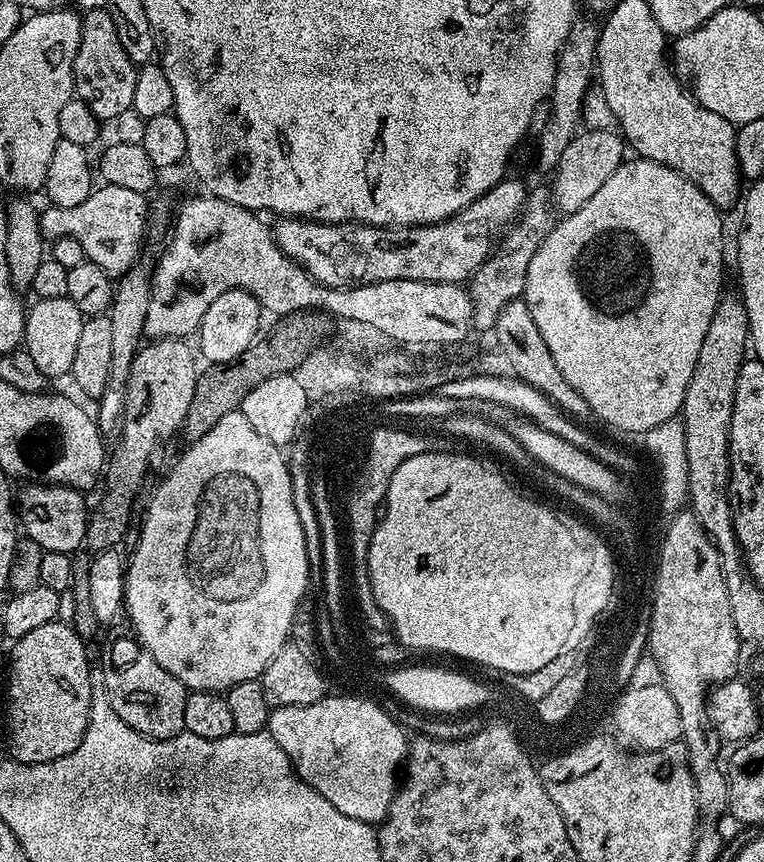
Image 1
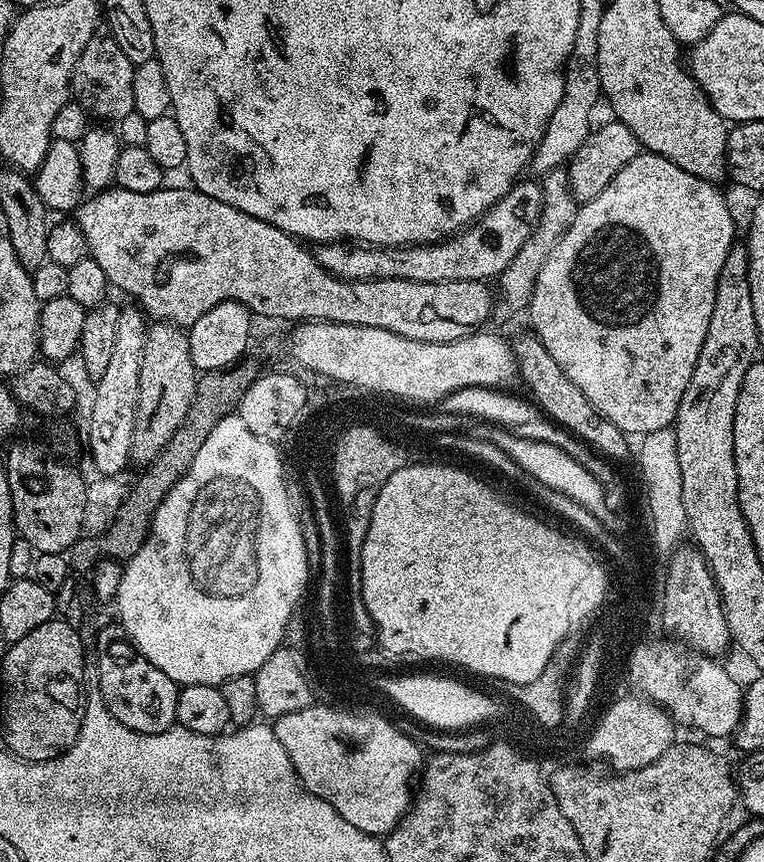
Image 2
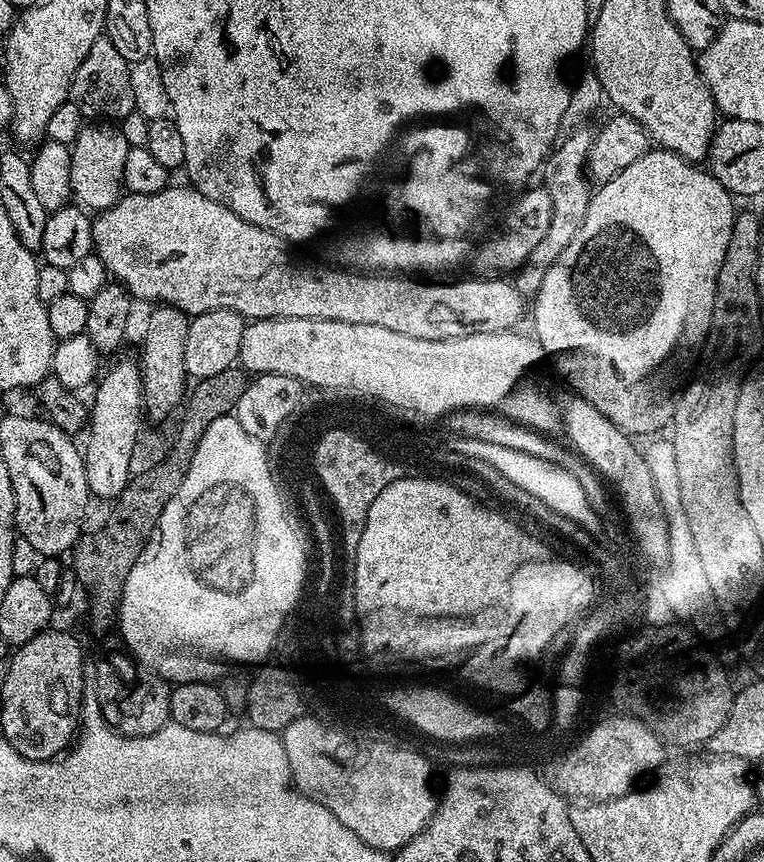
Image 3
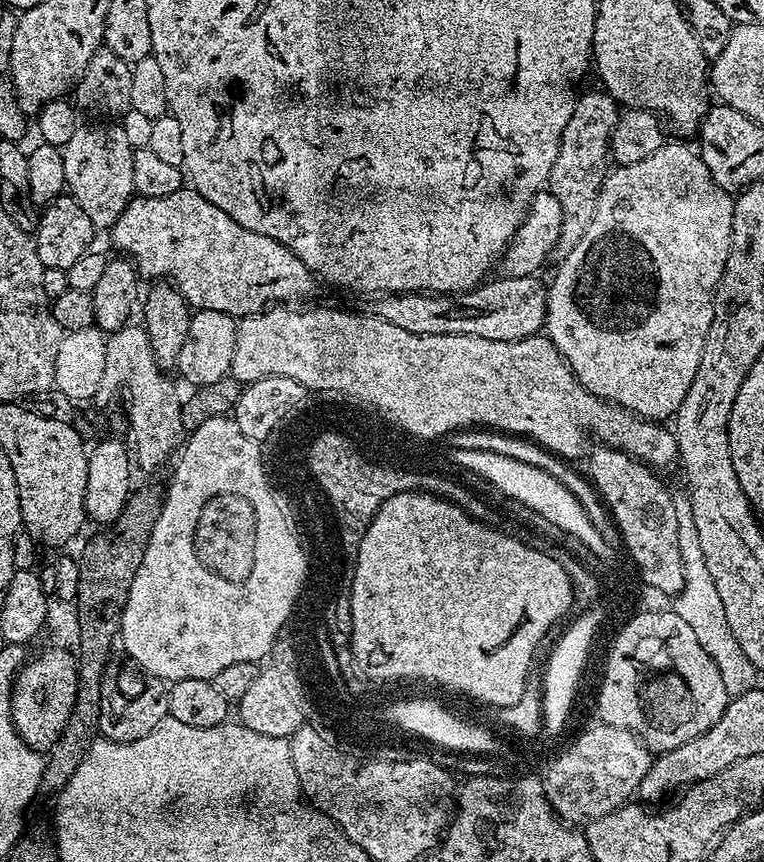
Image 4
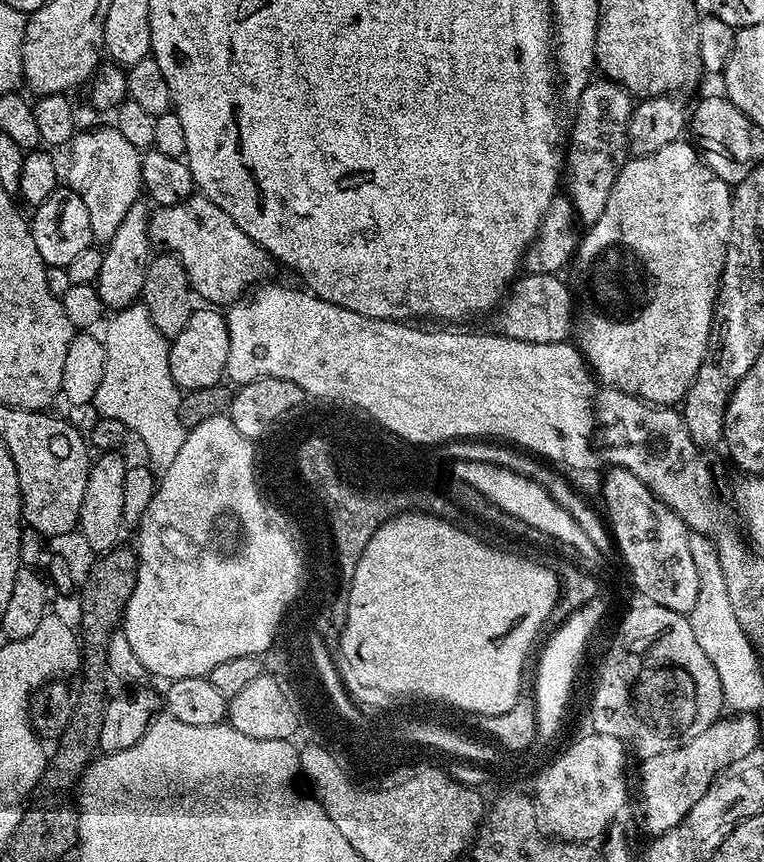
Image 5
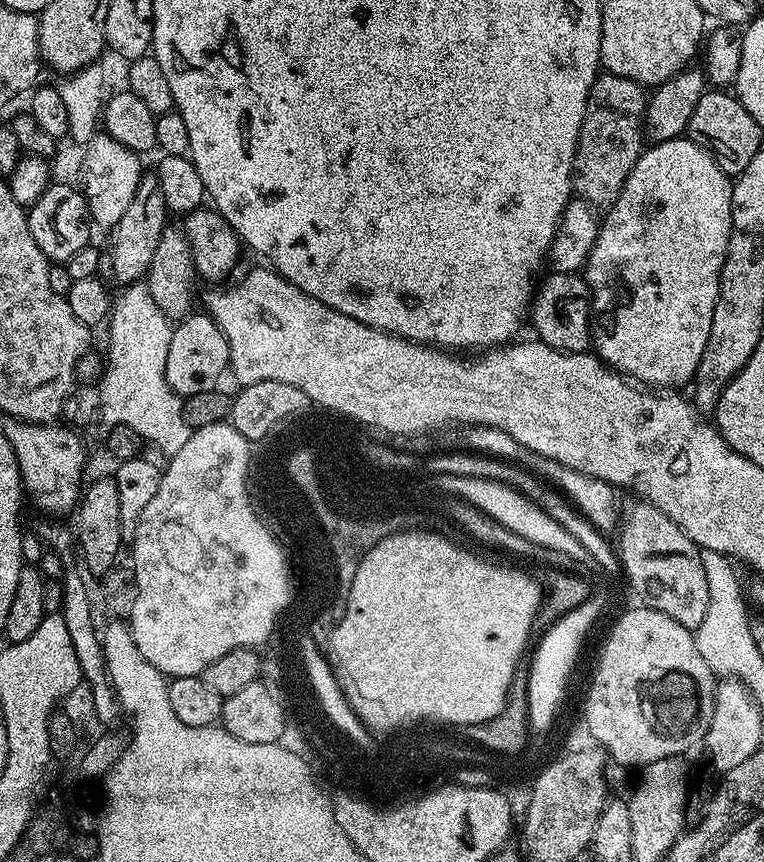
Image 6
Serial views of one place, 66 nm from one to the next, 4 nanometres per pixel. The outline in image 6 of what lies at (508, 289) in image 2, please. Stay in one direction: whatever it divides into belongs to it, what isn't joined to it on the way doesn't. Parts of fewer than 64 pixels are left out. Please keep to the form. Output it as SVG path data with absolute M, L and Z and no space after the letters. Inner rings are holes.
M601 71L597 75L594 86L590 86L576 157L572 163L572 187L593 208L607 210L622 194L630 170L634 170L646 147L647 115L645 85L613 72Z

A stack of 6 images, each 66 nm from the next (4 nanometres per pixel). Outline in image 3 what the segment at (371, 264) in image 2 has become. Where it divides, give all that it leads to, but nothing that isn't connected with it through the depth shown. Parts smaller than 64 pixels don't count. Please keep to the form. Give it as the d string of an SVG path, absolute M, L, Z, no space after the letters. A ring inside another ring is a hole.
M528 186L523 189L515 197L516 201L512 204L512 209L508 212L508 217L504 220L504 229L496 232L493 236L488 236L475 249L474 255L471 257L472 268L477 277L485 280L499 280L508 278L515 273L517 268L523 266L526 258L530 258L530 254L534 251L534 246L538 246L538 242L542 242L542 237L546 235L546 229L550 226L550 218L552 217L552 203L550 202L550 194L543 186Z

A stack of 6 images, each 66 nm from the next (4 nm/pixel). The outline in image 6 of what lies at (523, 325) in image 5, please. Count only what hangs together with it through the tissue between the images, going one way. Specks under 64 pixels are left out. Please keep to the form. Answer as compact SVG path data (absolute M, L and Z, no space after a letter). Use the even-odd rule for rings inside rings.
M554 272L547 273L548 281L541 283L535 289L532 297L532 306L530 309L530 328L542 343L550 345L552 348L558 348L562 352L586 352L594 340L594 331L592 332L592 320L594 324L594 309L592 298L588 291L588 281L584 279L580 272Z

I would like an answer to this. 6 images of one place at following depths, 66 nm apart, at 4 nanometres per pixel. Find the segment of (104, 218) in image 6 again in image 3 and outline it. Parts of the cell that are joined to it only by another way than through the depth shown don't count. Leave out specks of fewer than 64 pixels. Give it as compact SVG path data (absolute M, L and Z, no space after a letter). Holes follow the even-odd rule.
M108 122L86 124L71 145L71 188L73 197L92 212L101 212L114 205L123 191L122 172L125 170L129 145L119 127Z

